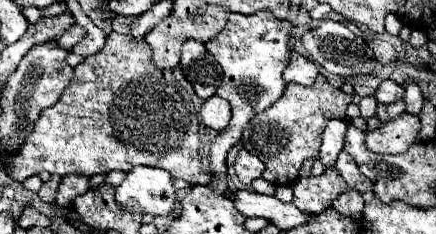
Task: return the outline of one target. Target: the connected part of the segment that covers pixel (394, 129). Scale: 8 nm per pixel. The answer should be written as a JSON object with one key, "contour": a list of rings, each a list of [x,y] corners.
{"contour":[[[400,113],[398,117],[382,123],[374,131],[366,131],[364,145],[376,153],[404,153],[418,137],[420,119],[412,113]]]}

